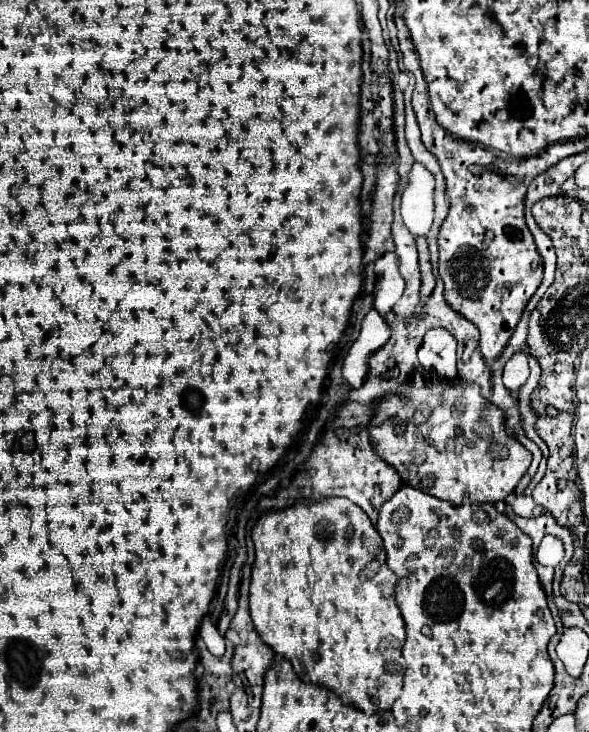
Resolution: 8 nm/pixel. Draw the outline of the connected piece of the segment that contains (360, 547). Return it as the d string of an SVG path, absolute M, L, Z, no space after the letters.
M321 500L321 504L295 504L293 508L285 508L283 512L267 512L259 518L253 528L253 544L255 544L255 564L251 574L251 594L249 608L257 634L261 640L281 658L293 664L297 676L301 676L309 684L323 684L329 692L333 692L341 702L359 708L365 714L391 710L401 688L403 688L403 644L405 644L405 620L395 600L397 576L387 566L385 548L381 544L381 536L377 534L371 520L357 508L357 504L349 504L349 500Z

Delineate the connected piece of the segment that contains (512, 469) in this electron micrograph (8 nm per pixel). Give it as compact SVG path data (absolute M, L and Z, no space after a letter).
M425 378L421 386L415 386L415 382L403 384L401 396L389 396L377 404L377 414L369 422L369 432L377 454L381 454L383 460L387 460L389 466L399 472L405 484L451 504L461 504L463 498L489 504L505 500L531 464L531 452L511 438L509 430L505 428L503 410L489 404L477 386L465 384L463 380L447 384Z

